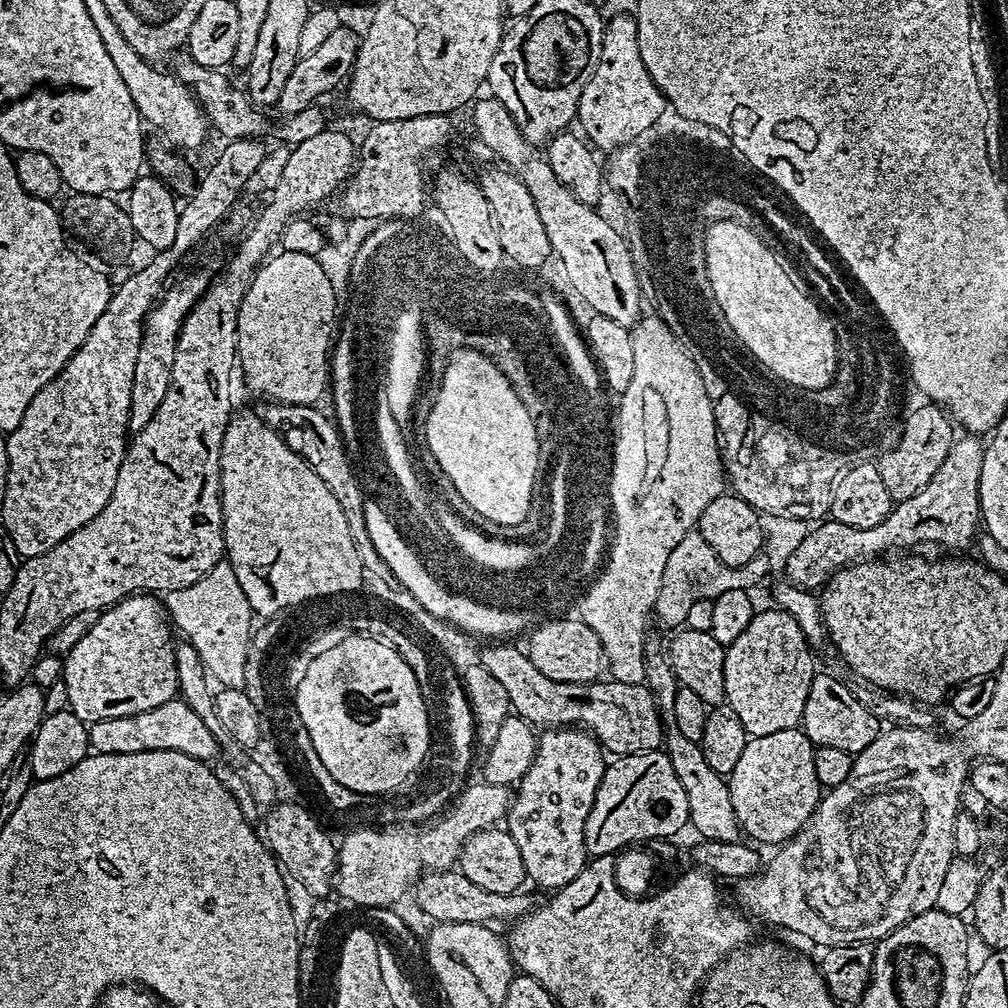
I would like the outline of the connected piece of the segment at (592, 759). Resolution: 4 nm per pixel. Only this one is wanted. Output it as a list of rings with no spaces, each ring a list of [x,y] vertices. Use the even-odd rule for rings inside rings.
[[[561,726],[539,733],[536,757],[519,784],[515,785],[506,817],[506,831],[518,845],[518,854],[522,854],[525,877],[529,881],[533,880],[538,887],[547,890],[565,888],[584,869],[584,823],[604,777],[605,767],[605,753],[596,737],[587,731],[576,726]]]

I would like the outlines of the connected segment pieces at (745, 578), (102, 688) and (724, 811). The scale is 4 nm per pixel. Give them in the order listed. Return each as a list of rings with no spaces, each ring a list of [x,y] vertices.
[[[695,530],[688,532],[686,538],[682,538],[682,542],[678,542],[678,546],[674,546],[674,550],[670,550],[670,558],[666,558],[664,563],[662,586],[655,588],[655,619],[657,616],[666,627],[676,630],[686,625],[686,614],[690,611],[690,606],[694,606],[694,602],[713,601],[718,594],[722,594],[726,590],[755,589],[755,584],[768,572],[766,556],[764,554],[755,556],[750,558],[750,562],[746,562],[746,566],[731,568],[721,562],[718,554],[714,554],[714,550],[710,550],[710,546],[706,546],[706,542],[699,532]]]
[[[133,594],[99,613],[90,626],[86,638],[63,657],[62,679],[68,695],[68,708],[85,724],[102,722],[102,718],[126,718],[130,714],[142,714],[142,710],[154,710],[162,702],[177,699],[178,670],[175,668],[176,644],[172,640],[173,629],[165,611],[165,605],[152,594]]]
[[[672,730],[666,736],[666,751],[670,766],[674,766],[674,774],[678,774],[678,782],[682,782],[682,790],[686,790],[690,824],[697,828],[704,840],[734,842],[741,839],[740,823],[734,814],[734,802],[730,802],[728,781],[714,770],[710,770],[709,764],[706,763],[706,754],[702,754],[699,744],[690,742],[690,738]]]

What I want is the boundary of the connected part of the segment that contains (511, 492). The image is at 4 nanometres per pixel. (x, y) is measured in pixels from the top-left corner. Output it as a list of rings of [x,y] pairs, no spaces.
[[[454,348],[448,355],[444,372],[438,376],[438,382],[440,389],[432,400],[428,425],[424,428],[424,440],[437,466],[445,472],[443,475],[452,484],[455,495],[460,495],[482,519],[501,524],[504,528],[522,523],[532,508],[532,488],[534,492],[537,475],[541,471],[539,440],[526,407],[496,361],[477,349]]]

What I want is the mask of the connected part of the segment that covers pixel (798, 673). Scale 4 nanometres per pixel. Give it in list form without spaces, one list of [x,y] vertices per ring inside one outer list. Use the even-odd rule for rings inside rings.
[[[779,610],[771,611],[757,611],[750,626],[746,626],[746,630],[742,630],[742,634],[738,634],[738,638],[734,638],[734,642],[727,645],[724,654],[724,677],[726,678],[724,698],[734,710],[734,714],[738,714],[738,719],[742,721],[742,726],[747,730],[749,737],[778,734],[778,730],[800,728],[804,718],[806,694],[810,694],[810,682],[814,675],[813,649],[808,639],[802,634],[798,622],[794,622],[790,614]]]

